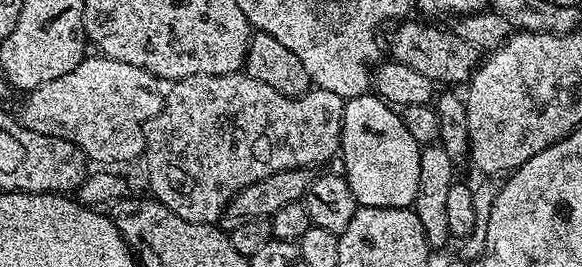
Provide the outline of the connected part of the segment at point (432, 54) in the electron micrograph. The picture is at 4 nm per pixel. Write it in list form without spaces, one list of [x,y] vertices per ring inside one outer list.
[[[405,19],[392,26],[393,34],[387,37],[387,49],[391,52],[392,60],[403,63],[413,70],[419,71],[419,75],[427,75],[427,79],[434,83],[440,83],[445,87],[457,87],[457,84],[468,82],[477,66],[483,60],[482,50],[471,47],[471,43],[463,43],[459,35],[455,35],[452,28],[436,29],[436,24],[426,23],[424,20],[413,21]]]

